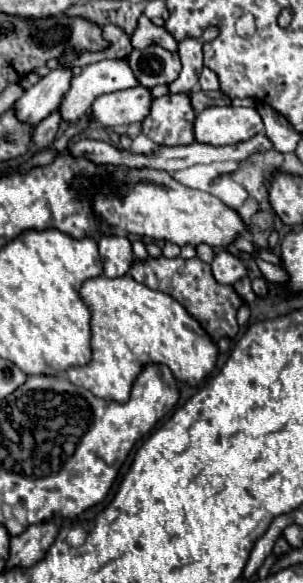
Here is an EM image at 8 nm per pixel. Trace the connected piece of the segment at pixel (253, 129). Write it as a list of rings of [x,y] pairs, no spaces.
[[[215,106],[199,112],[195,120],[197,142],[213,146],[245,142],[263,130],[265,126],[257,108]]]

